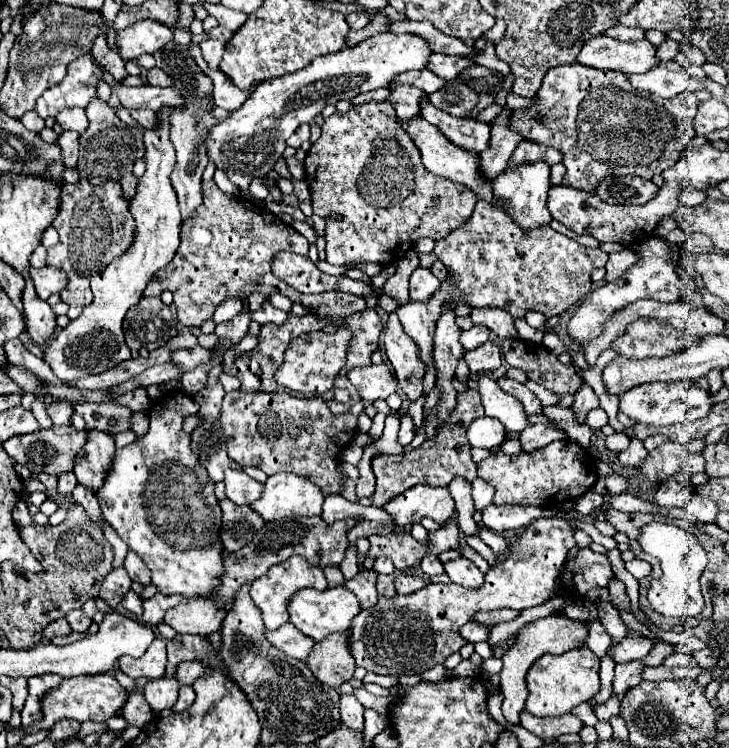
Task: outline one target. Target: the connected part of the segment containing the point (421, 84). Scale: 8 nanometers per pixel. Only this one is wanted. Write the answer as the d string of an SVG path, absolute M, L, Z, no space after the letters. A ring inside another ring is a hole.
M419 70L419 72L405 72L401 76L395 78L395 82L409 82L413 86L417 86L419 90L423 90L425 94L433 94L437 90L443 88L445 80L431 74L431 70Z

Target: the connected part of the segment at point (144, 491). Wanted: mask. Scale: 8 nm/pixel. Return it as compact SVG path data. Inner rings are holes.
M179 390L165 394L149 410L149 432L137 438L125 448L117 448L113 458L113 468L105 478L105 486L97 492L97 500L103 510L103 518L113 526L117 536L133 550L145 566L151 570L151 582L161 594L183 594L183 596L203 596L217 586L221 578L221 554L223 546L219 540L221 528L221 508L213 494L213 482L205 466L197 462L197 456L189 450L189 434L183 432L181 424L185 416L197 412L191 396Z

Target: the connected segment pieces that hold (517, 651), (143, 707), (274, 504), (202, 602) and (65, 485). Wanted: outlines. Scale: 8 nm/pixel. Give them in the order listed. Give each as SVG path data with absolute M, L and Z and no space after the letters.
M547 616L541 620L535 620L531 624L525 624L519 634L517 642L505 650L503 654L503 670L501 670L501 692L505 694L503 702L503 714L509 724L519 724L517 718L521 710L525 710L525 700L527 700L527 686L525 686L525 674L533 666L537 658L543 654L563 654L569 648L577 648L579 642L585 642L589 636L589 626L585 622L573 622L567 616Z
M117 672L115 678L117 678L117 680L121 682L121 686L129 692L129 702L125 704L121 716L127 720L127 726L143 728L143 726L153 718L153 712L151 712L149 704L145 702L143 694L137 690L137 686L133 684L133 680L131 680L129 676L123 676L121 672Z
M289 472L269 476L261 498L249 504L265 522L289 516L321 516L321 506L321 490L307 478Z
M197 598L177 604L165 612L165 624L175 628L179 634L201 634L207 636L221 628L225 612L207 598Z
M63 474L61 478L59 478L59 492L61 494L71 494L73 490L75 490L75 486L77 486L77 480L73 478L73 474Z

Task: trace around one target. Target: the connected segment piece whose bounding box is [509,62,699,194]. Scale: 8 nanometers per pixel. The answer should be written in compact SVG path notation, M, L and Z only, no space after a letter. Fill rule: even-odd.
M579 62L555 66L543 78L543 86L535 96L537 104L531 104L521 110L513 110L509 128L523 136L523 140L537 142L543 146L553 146L563 154L563 166L567 168L561 186L573 186L577 190L595 192L599 182L607 176L641 176L653 178L673 166L683 150L689 146L695 136L693 118L699 106L695 92L679 94L671 100L643 92L632 87L627 77L619 71L595 70ZM533 114L541 114L545 122L533 120Z

